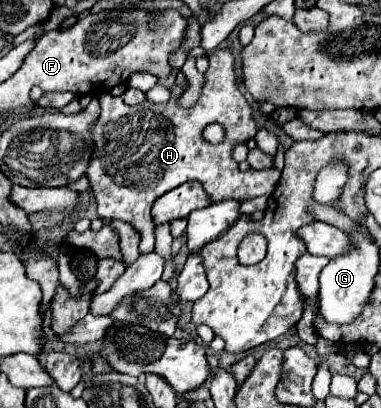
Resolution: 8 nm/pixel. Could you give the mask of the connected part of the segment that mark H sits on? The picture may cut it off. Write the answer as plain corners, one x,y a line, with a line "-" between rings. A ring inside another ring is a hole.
215,50
209,56
209,68
203,76
205,82
199,100
191,108
179,106
179,98
187,90
189,82
183,86
173,84
171,100
165,104
143,100
141,104
127,106
121,96
113,96
109,92
99,96
101,116
91,128
93,154
85,176
89,178
91,190
95,194
99,218
119,218
133,224
133,228
137,228
141,234
141,254
147,254
155,248
151,206
171,188
189,180
197,180
203,184
213,202
219,202
225,198
241,200
269,196
279,182
279,170
263,168
241,172
231,156
237,144
243,144
257,134
257,126
251,118
251,106
235,82
233,54
229,50
-
215,122
221,124
227,134
219,144
209,144
203,140
203,128

